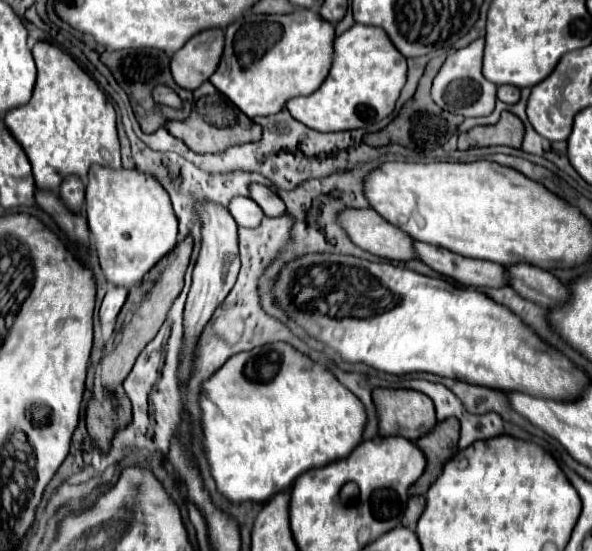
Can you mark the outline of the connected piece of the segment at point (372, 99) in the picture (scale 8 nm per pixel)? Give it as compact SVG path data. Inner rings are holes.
M352 25L334 39L332 67L324 83L306 97L294 97L286 109L294 119L316 131L348 131L382 121L394 111L396 99L406 83L406 59L394 49L382 29Z

